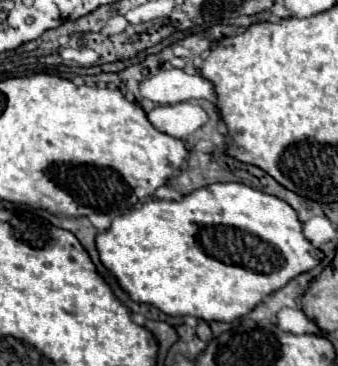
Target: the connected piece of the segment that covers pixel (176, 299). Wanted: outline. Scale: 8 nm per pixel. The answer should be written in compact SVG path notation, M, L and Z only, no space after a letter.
M226 182L226 184L210 184L206 188L198 188L186 196L182 196L182 200L150 200L144 202L140 208L132 208L128 214L120 214L112 220L110 228L106 232L100 232L96 236L96 250L100 256L100 262L106 266L106 270L110 274L116 276L120 288L134 300L134 302L146 302L156 306L158 310L162 310L168 316L194 316L194 318L202 318L206 322L218 320L218 322L232 322L244 314L248 314L256 304L260 304L266 296L270 296L272 292L280 290L288 280L292 280L294 276L312 270L320 260L322 260L322 252L318 248L314 248L302 234L302 222L298 220L298 214L294 212L294 208L290 204L286 204L284 200L264 194L260 190L254 190L246 184L238 184L238 182Z

